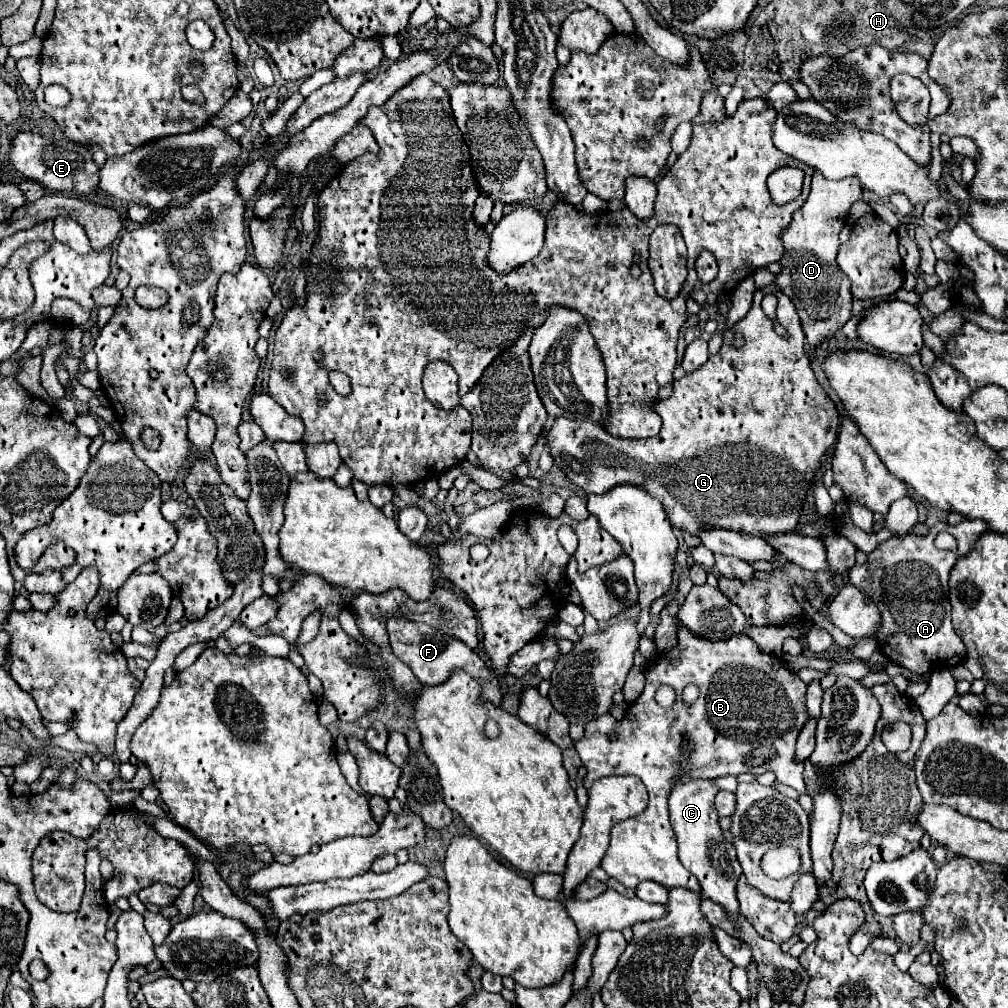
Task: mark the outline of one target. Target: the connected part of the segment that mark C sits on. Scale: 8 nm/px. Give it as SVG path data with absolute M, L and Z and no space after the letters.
M681 778L675 782L669 794L669 812L671 812L671 826L677 834L679 842L679 858L681 864L697 876L703 896L711 898L713 902L721 904L731 916L739 914L739 902L735 896L735 886L741 876L741 864L735 856L735 846L725 842L723 830L719 828L719 814L713 806L713 798L719 788L713 780L689 780L683 782Z

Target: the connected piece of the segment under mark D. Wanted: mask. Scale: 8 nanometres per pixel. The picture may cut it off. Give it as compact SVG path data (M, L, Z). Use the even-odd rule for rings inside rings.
M815 172L807 202L797 212L793 212L789 228L785 228L785 232L781 234L785 252L779 260L781 272L777 274L773 284L793 300L811 352L815 352L815 348L825 340L833 338L835 332L851 318L853 298L849 292L849 278L845 276L845 272L841 272L841 268L837 268L835 254L839 248L839 232L847 222L849 208L861 196L863 184L855 176L835 182L821 178L821 172ZM803 218L807 218L807 226Z

